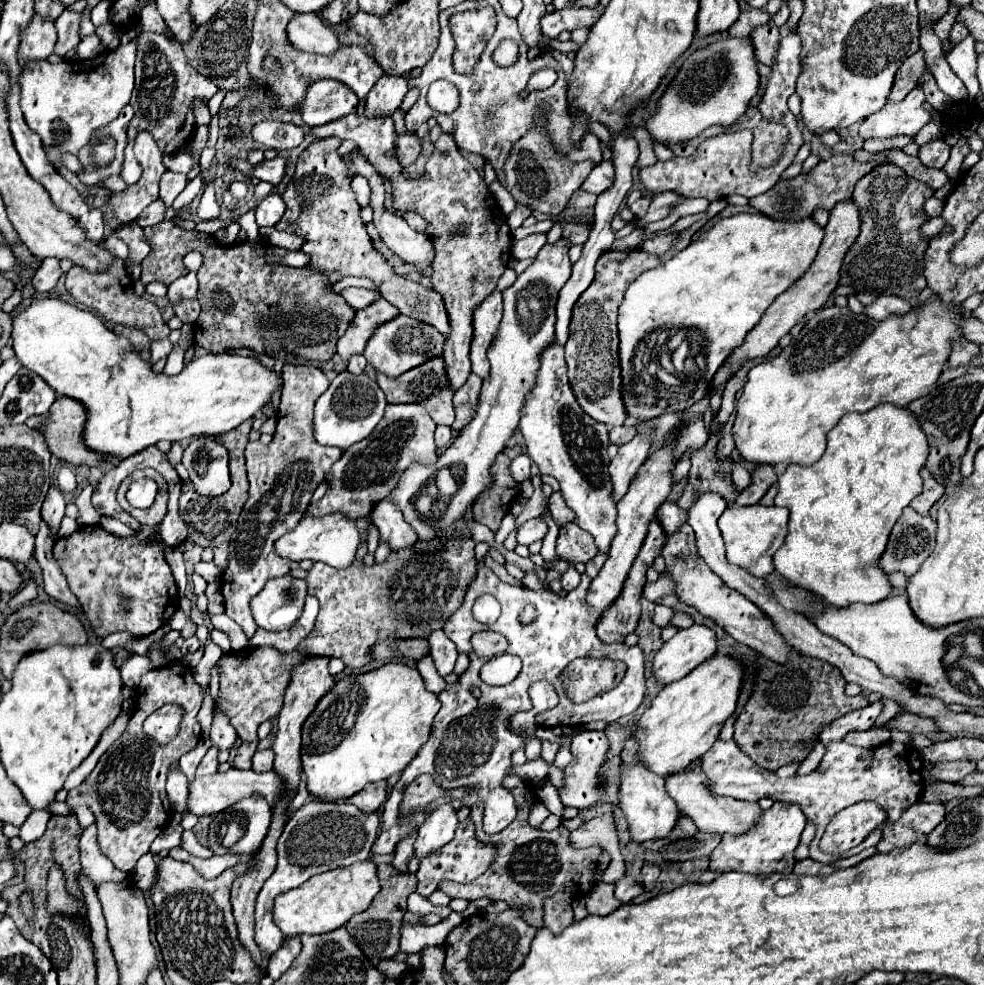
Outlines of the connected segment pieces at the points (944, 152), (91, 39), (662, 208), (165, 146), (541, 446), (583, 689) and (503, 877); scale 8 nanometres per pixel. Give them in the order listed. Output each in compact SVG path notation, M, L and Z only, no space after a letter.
M941 138L933 140L933 142L929 142L927 146L921 148L919 160L925 166L931 166L931 168L943 168L949 160L949 146Z
M95 34L83 38L81 44L77 46L77 56L79 56L79 60L93 58L93 56L97 56L97 54L101 54L101 52L103 52L103 44L101 44L101 40L99 40Z
M663 192L663 194L655 196L655 198L651 200L651 206L649 206L647 214L643 216L643 220L633 220L631 224L633 224L633 226L645 226L645 224L649 224L649 222L663 220L663 218L669 214L671 206L677 204L679 200L683 200L681 194L677 194L677 192Z
M151 32L139 34L139 54L135 60L135 88L131 94L131 106L135 108L135 116L129 124L129 144L125 148L125 164L121 178L127 184L135 184L143 168L135 160L133 154L133 140L139 132L149 132L155 142L159 144L159 150L163 154L179 154L185 150L185 142L191 140L191 130L195 128L193 120L187 120L193 114L195 102L203 100L207 102L219 88L209 82L205 76L201 76L185 58L183 48L175 40L167 40L165 36L157 36Z
M557 342L543 348L539 356L539 372L531 392L525 398L519 430L525 436L529 458L539 466L541 474L549 474L561 484L567 506L577 514L575 522L579 528L587 530L595 538L599 552L609 552L611 540L617 532L617 508L611 498L611 480L607 470L609 428L597 420L591 420L591 416L579 408L569 386L563 346Z
M581 658L567 666L565 688L573 702L583 702L615 688L623 679L627 666L605 658Z
M511 774L503 780L503 786L511 790L519 800L517 818L505 830L491 836L485 834L481 828L481 820L475 818L475 812L471 808L471 816L477 828L477 840L483 840L483 844L495 844L495 848L499 848L499 856L495 856L495 864L491 864L491 868L487 868L487 872L483 872L483 876L479 876L479 880L473 880L471 884L441 882L439 890L443 890L451 898L465 898L465 900L489 898L493 902L503 900L509 904L509 908L519 910L523 920L527 920L533 928L543 928L545 900L563 888L577 888L581 878L583 878L583 894L587 894L591 890L593 868L599 862L599 854L603 850L597 846L577 850L569 846L569 834L549 834L549 832L531 828L527 822L527 816L531 810L533 792L529 792L529 786L521 778Z

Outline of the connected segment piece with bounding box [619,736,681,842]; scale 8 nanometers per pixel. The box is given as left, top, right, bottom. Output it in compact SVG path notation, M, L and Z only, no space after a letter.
M631 736L625 740L623 752L621 752L621 786L619 786L619 808L623 810L627 822L629 822L629 830L633 840L637 842L645 842L645 840L659 840L659 838L667 838L671 834L671 830L675 828L681 812L675 804L675 800L667 794L665 790L665 778L651 774L649 770L645 770L639 764L639 756L637 756L637 742L631 740Z

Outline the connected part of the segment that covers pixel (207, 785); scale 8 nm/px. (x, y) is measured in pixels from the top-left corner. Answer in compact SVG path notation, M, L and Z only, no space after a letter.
M229 768L225 774L217 772L213 776L201 776L195 778L189 784L189 800L187 800L187 810L195 816L211 816L217 814L221 810L225 810L227 806L249 798L253 792L259 792L261 796L265 796L265 800L269 804L275 804L281 796L281 780L275 772L253 772L253 770L237 770L237 768Z

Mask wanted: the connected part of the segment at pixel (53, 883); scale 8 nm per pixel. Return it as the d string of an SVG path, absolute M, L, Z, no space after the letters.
M51 866L47 876L47 912L73 918L79 910L83 910L83 902L67 892L65 872L59 866Z

